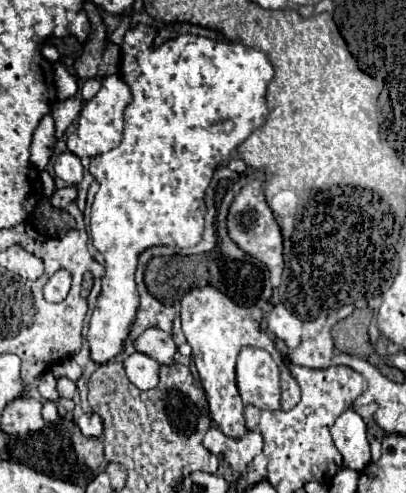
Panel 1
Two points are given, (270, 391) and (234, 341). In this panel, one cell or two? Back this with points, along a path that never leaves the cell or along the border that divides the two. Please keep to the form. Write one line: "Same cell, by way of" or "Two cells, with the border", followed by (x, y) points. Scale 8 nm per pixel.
Two cells, with the border (245, 405), (240, 398), (236, 382), (235, 365), (237, 355), (242, 348), (256, 347), (267, 350), (272, 356)

